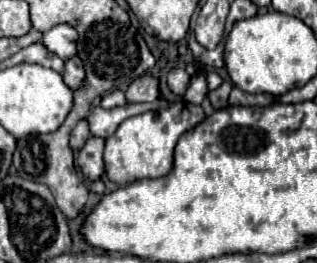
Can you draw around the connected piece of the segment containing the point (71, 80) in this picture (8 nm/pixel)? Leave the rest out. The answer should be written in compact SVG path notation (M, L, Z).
M80 57L68 59L62 75L64 75L64 83L66 83L70 89L82 87L82 81L84 81L84 67L82 67Z

